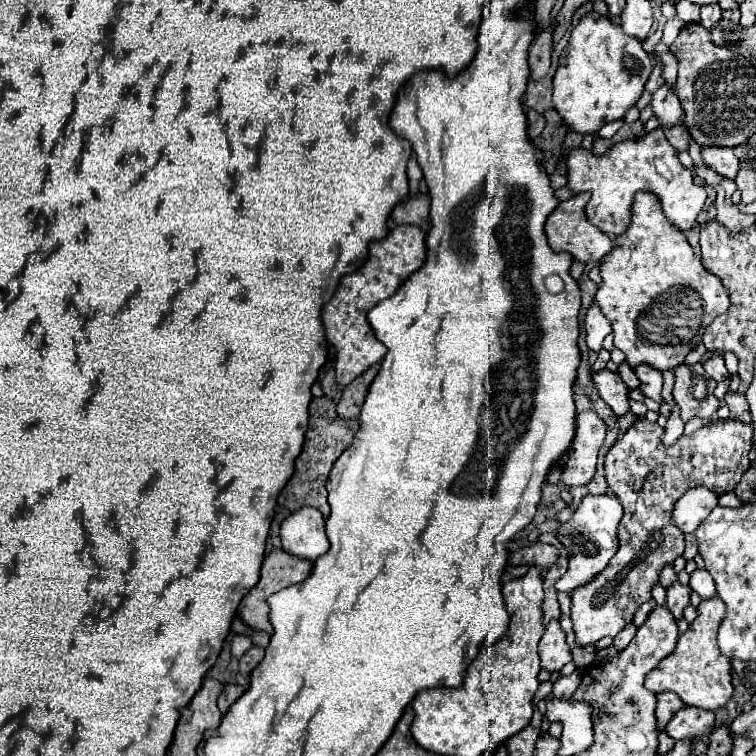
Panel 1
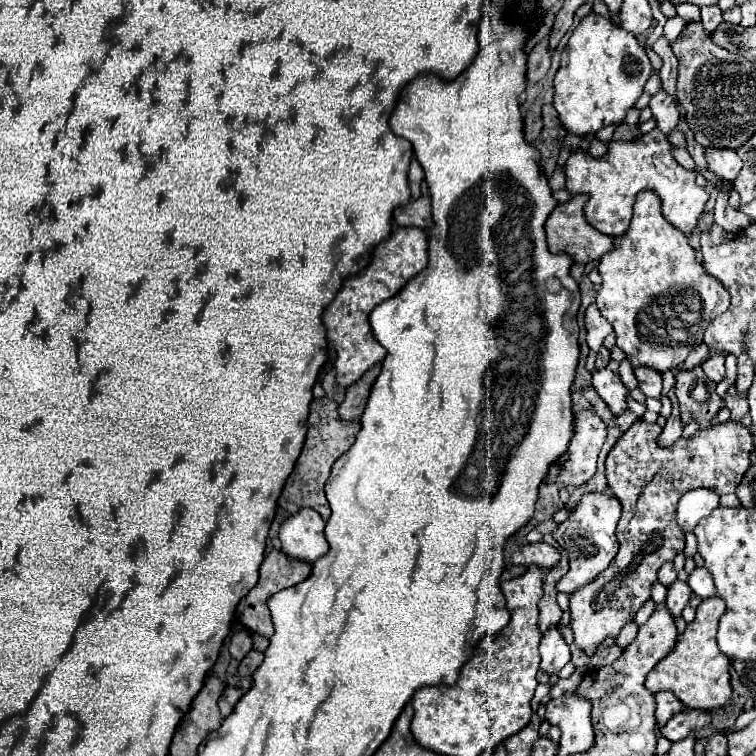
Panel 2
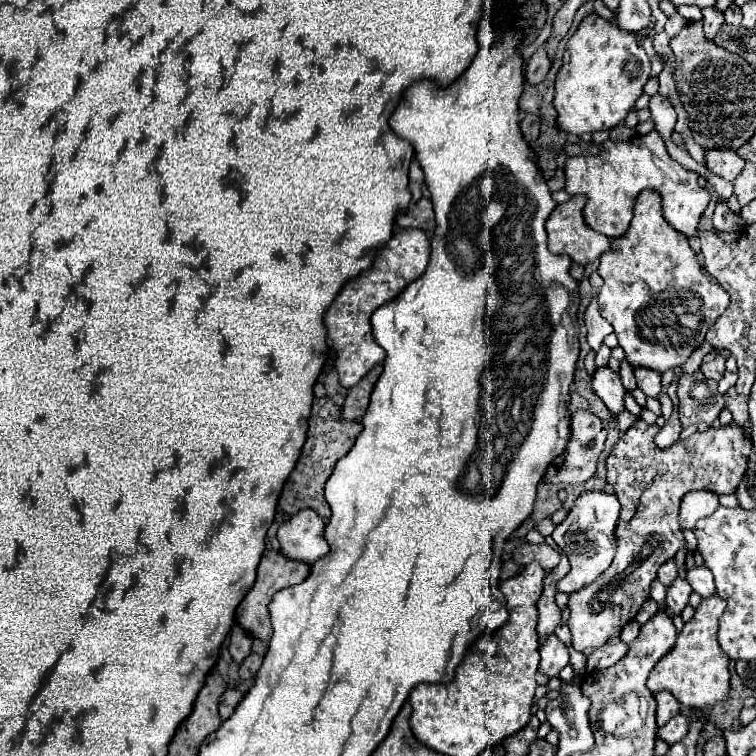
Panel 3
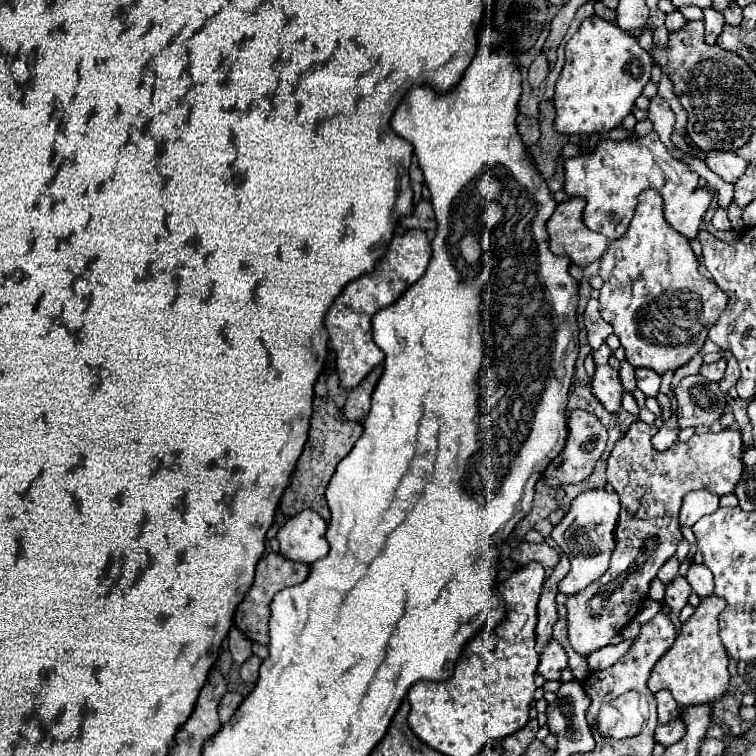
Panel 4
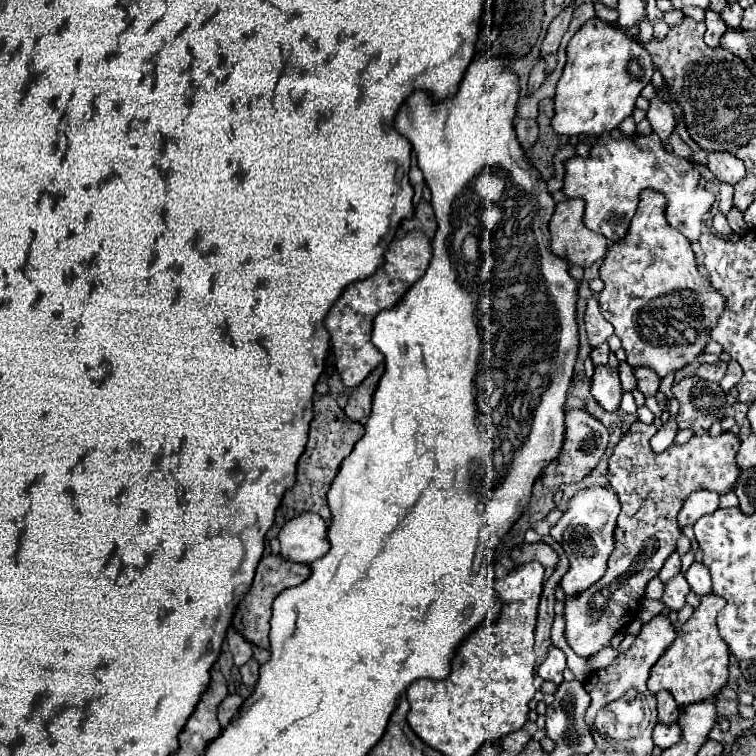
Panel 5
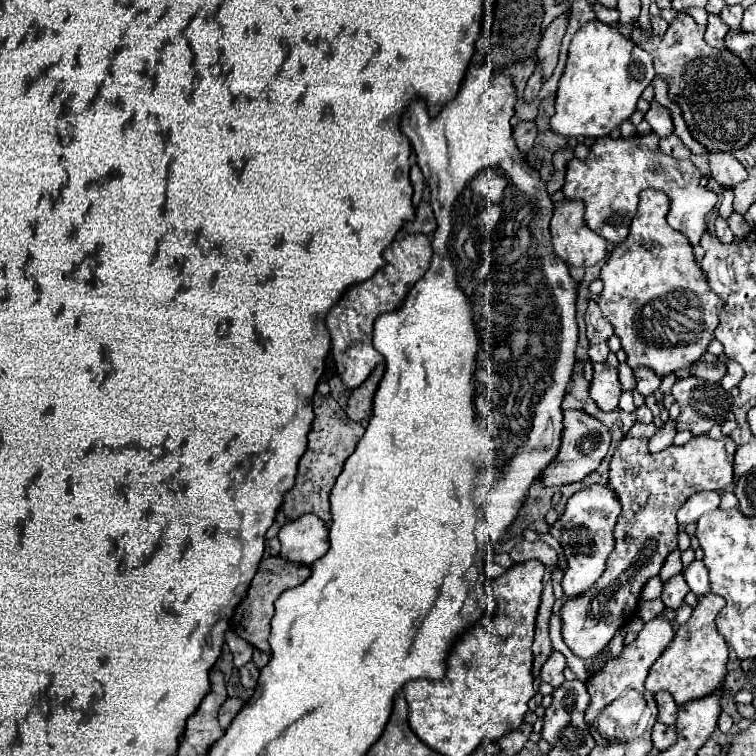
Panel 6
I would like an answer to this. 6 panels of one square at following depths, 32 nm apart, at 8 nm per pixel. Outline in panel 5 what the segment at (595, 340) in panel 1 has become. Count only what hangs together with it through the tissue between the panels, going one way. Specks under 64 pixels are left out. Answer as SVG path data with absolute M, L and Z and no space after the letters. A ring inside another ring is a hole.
M590 298L588 300L588 308L586 308L586 314L584 314L584 322L586 322L590 346L600 346L602 342L606 342L614 334L612 324L608 320L604 320L604 316L600 314L598 300L596 298Z

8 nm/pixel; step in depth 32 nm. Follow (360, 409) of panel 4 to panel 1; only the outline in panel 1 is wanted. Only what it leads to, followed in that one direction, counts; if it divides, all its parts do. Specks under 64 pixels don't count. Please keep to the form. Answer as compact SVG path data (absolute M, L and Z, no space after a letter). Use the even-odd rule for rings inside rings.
M376 362L362 376L358 376L352 384L348 384L344 388L344 396L338 402L338 414L342 418L358 418L360 416L360 408L364 404L364 398L368 394L368 388L370 388L372 380L376 378L378 370L380 370L380 364Z

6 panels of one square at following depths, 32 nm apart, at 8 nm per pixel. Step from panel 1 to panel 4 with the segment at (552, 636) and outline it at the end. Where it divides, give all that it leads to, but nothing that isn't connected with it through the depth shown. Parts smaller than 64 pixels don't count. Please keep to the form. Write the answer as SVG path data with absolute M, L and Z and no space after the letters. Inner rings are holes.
M552 640L548 644L548 648L544 650L544 656L540 660L540 666L538 666L538 674L544 676L546 680L558 680L560 682L560 676L562 676L562 670L566 668L568 664L568 656L564 652L564 648Z

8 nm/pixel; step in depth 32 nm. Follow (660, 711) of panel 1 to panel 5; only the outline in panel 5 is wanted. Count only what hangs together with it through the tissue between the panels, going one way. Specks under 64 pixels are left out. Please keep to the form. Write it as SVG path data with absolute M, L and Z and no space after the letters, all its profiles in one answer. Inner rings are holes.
M662 690L662 692L656 694L656 700L658 700L658 722L662 722L662 724L674 724L678 720L680 708L674 702L672 694Z

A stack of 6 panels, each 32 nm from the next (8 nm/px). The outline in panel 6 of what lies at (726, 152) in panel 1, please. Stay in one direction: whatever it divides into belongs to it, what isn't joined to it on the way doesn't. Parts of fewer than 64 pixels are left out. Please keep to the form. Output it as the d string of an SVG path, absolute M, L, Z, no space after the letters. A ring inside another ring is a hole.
M712 152L710 170L712 170L712 178L724 188L734 188L736 184L748 178L744 166L728 152L716 152L716 154Z

